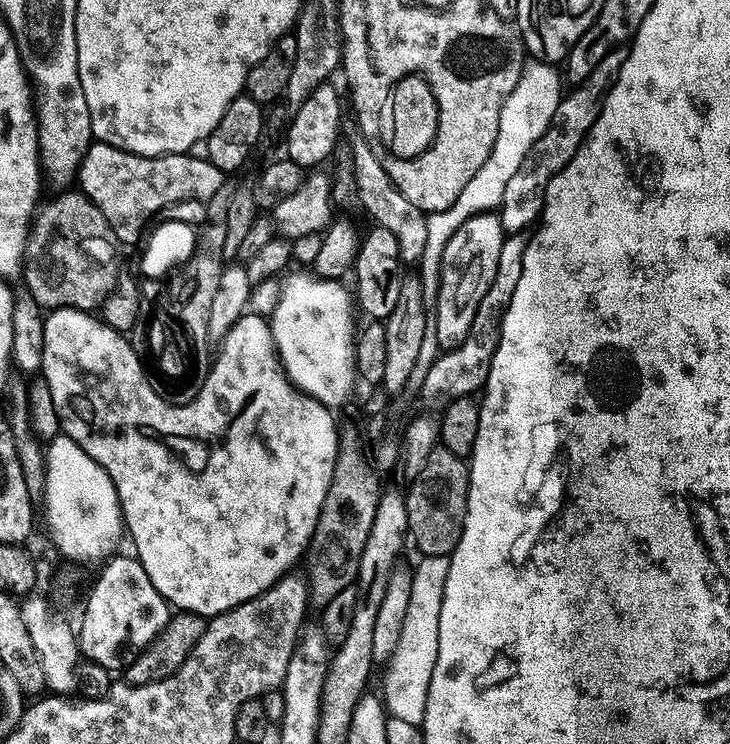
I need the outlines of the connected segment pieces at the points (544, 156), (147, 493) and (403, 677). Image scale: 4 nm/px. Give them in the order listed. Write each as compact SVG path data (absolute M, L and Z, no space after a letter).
M623 47L615 48L580 84L575 85L572 92L565 91L560 97L558 110L554 110L554 118L550 118L550 126L546 126L546 134L534 142L530 154L518 166L518 170L506 182L506 190L502 193L502 202L498 209L500 225L505 233L514 233L537 223L538 217L544 211L544 195L546 186L552 180L554 174L558 174L574 158L574 154L580 149L580 143L588 137L588 131L594 126L594 122L600 113L600 107L604 104L604 97L608 95L608 89L616 75L622 70L622 66L628 57Z
M58 308L49 311L44 316L45 330L45 346L42 354L41 369L42 377L50 388L50 395L54 400L54 409L57 411L57 417L60 420L60 427L63 435L69 436L74 442L78 442L78 446L82 446L82 450L86 450L86 454L90 454L90 458L94 458L94 462L98 462L98 466L102 466L102 470L106 470L106 474L110 474L110 478L116 487L116 493L120 499L120 515L122 524L125 529L132 531L132 544L136 547L134 551L135 559L139 560L142 570L146 570L146 574L150 578L150 582L154 582L154 590L158 590L158 594L162 594L162 598L167 600L173 609L181 612L196 612L199 616L211 618L229 612L234 606L238 606L242 602L252 600L255 596L261 596L268 588L272 588L279 580L289 575L293 571L292 568L296 564L296 559L305 555L308 544L312 541L312 535L316 529L316 523L320 517L322 510L322 502L326 498L326 490L330 490L330 478L334 474L334 462L336 461L336 451L338 450L338 442L340 441L340 433L338 431L338 423L334 417L333 409L327 408L322 402L318 402L313 396L307 396L305 392L300 391L295 384L288 378L288 373L284 370L284 365L280 362L280 353L276 350L276 343L272 337L272 325L263 316L255 314L246 314L242 318L238 318L238 322L234 322L234 326L224 336L219 343L220 353L215 353L214 359L211 361L208 369L208 377L202 386L202 390L198 390L198 394L190 402L185 404L171 404L162 398L158 398L158 394L154 394L154 390L150 386L148 376L144 373L144 366L137 354L133 341L129 339L125 333L115 332L110 325L104 323L103 319L97 318L92 312L79 312L76 308Z
M426 556L419 561L420 565L415 565L406 620L402 622L398 644L394 646L392 656L383 665L382 699L388 715L419 725L424 723L426 694L430 690L434 662L438 662L438 618L442 614L442 594L446 590L448 561L449 557L446 556Z

